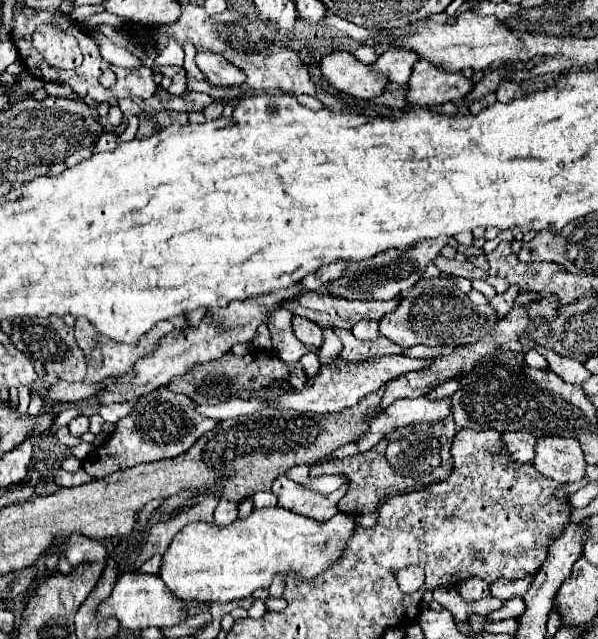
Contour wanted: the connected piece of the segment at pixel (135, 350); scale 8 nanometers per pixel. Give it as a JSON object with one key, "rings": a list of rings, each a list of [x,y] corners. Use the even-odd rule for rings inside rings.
{"rings":[[[78,318],[78,320],[76,320],[74,330],[76,330],[76,342],[78,342],[78,346],[84,350],[84,356],[86,356],[86,362],[88,362],[88,374],[86,374],[86,380],[84,380],[84,382],[86,382],[86,384],[92,384],[92,382],[104,380],[106,376],[118,376],[118,374],[130,372],[140,358],[144,358],[146,354],[152,354],[152,352],[158,348],[158,342],[160,342],[166,334],[174,332],[174,326],[172,326],[170,322],[160,322],[160,324],[148,334],[148,338],[142,338],[142,340],[140,340],[138,346],[128,346],[128,344],[112,342],[112,340],[100,336],[100,334],[94,330],[94,326],[88,324],[88,320],[84,320],[84,318]]]}

